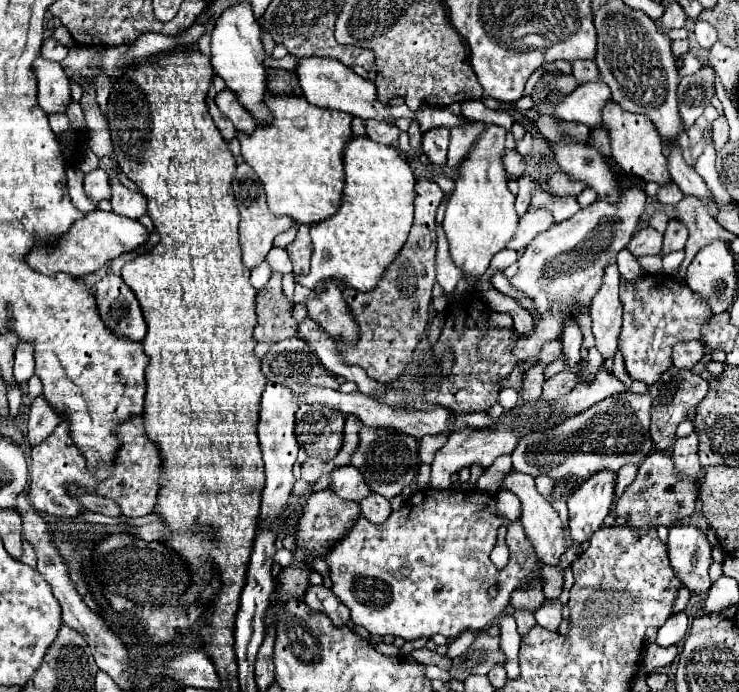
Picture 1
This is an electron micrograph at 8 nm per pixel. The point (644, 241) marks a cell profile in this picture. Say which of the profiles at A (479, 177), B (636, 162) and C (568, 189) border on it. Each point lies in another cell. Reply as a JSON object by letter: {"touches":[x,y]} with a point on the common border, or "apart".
{"A":"apart","B":"apart","C":"apart"}

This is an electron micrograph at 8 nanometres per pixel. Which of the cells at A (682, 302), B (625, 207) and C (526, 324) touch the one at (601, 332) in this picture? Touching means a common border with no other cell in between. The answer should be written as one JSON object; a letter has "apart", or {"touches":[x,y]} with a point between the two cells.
{"A":{"touches":[621,313]},"B":{"touches":[600,282]},"C":"apart"}

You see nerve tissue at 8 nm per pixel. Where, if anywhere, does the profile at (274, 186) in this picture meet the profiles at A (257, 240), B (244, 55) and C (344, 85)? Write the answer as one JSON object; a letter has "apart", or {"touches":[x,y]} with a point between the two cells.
{"A":{"touches":[265,195]},"B":{"touches":[269,112]},"C":{"touches":[325,107]}}

